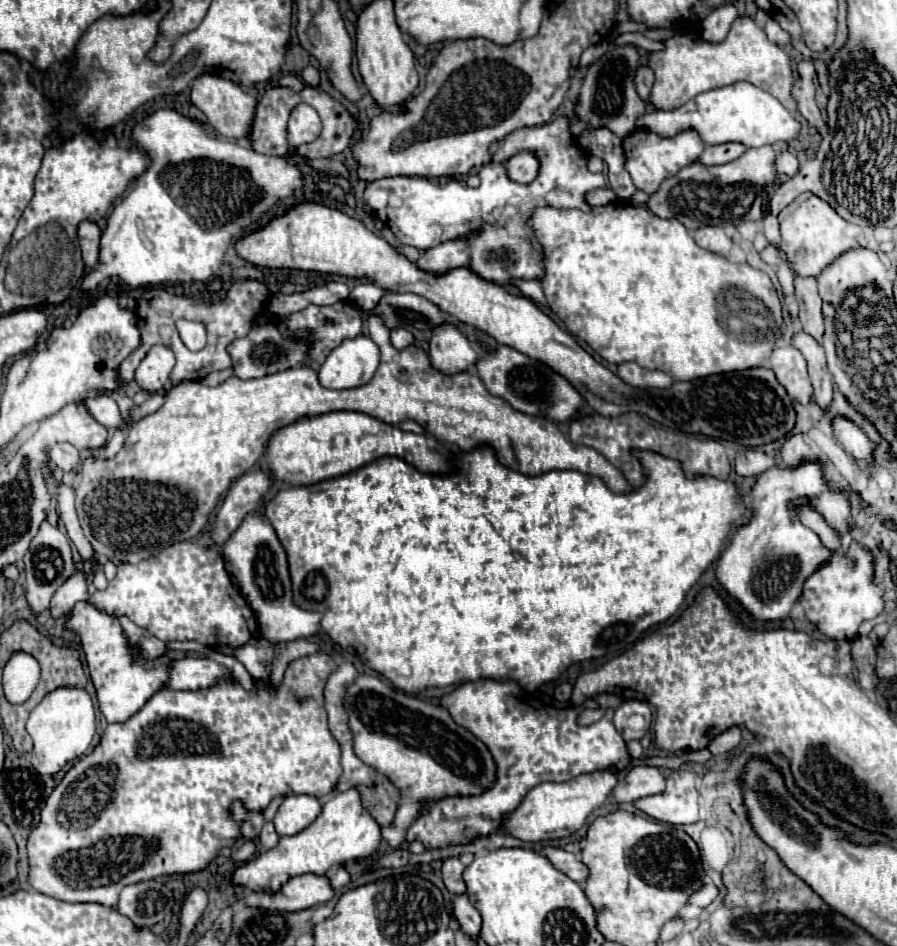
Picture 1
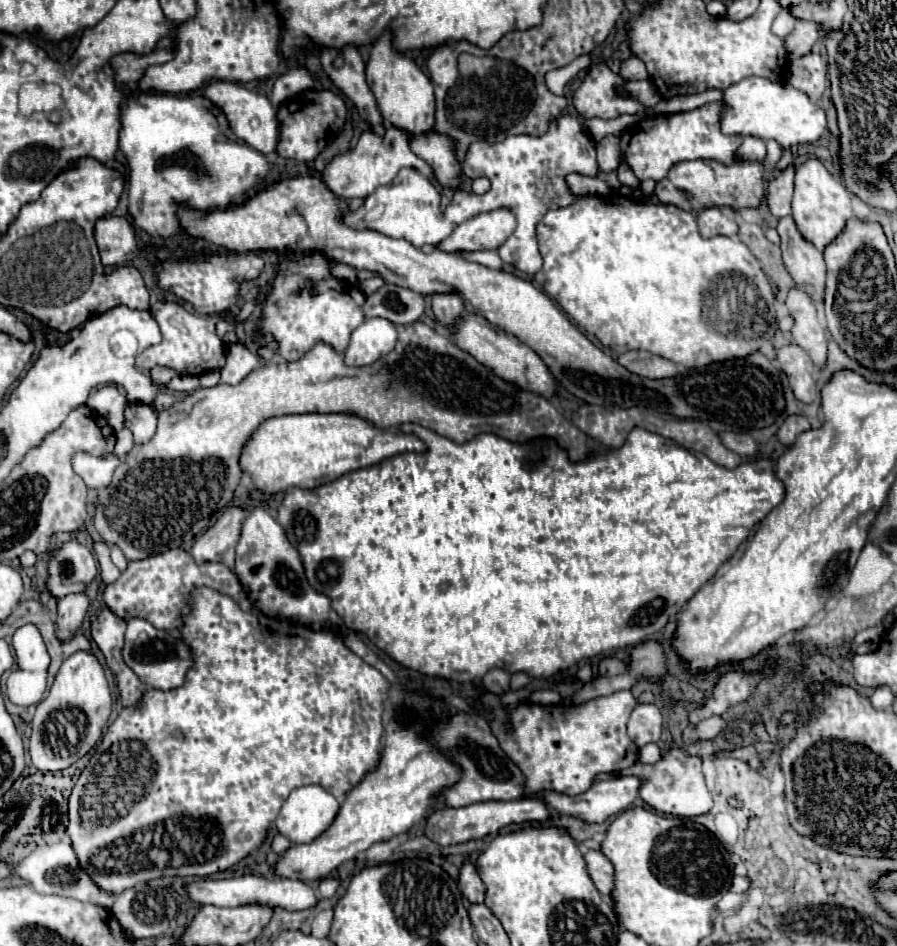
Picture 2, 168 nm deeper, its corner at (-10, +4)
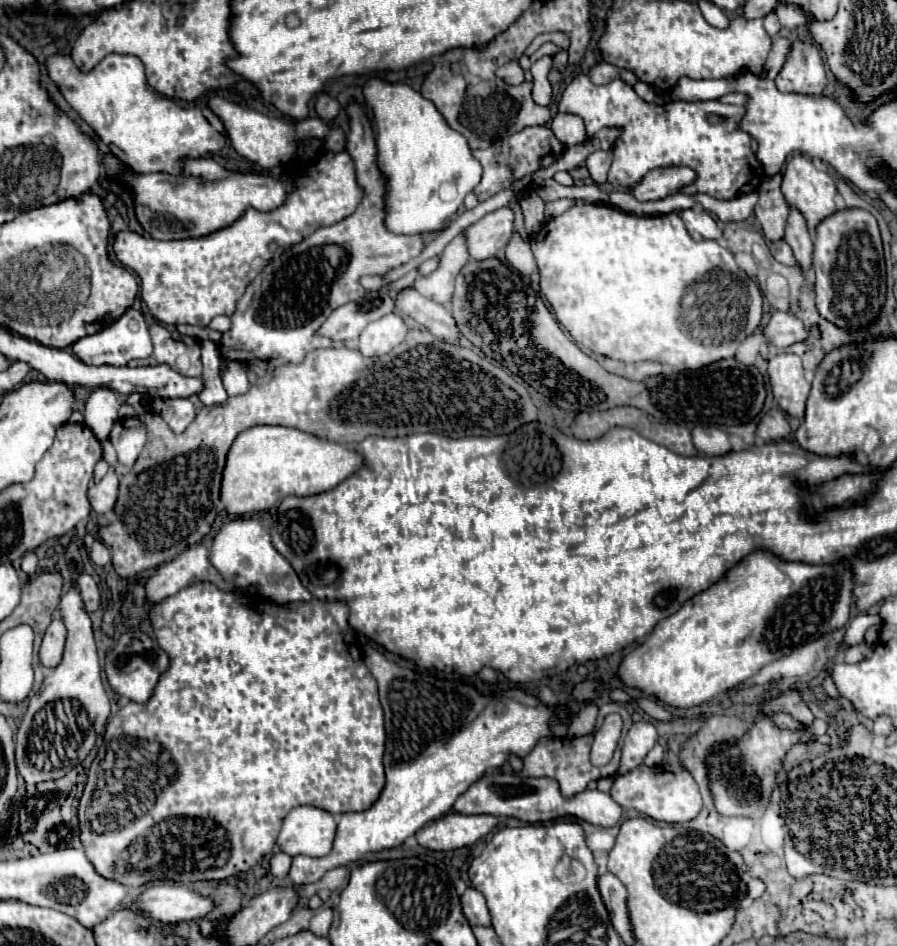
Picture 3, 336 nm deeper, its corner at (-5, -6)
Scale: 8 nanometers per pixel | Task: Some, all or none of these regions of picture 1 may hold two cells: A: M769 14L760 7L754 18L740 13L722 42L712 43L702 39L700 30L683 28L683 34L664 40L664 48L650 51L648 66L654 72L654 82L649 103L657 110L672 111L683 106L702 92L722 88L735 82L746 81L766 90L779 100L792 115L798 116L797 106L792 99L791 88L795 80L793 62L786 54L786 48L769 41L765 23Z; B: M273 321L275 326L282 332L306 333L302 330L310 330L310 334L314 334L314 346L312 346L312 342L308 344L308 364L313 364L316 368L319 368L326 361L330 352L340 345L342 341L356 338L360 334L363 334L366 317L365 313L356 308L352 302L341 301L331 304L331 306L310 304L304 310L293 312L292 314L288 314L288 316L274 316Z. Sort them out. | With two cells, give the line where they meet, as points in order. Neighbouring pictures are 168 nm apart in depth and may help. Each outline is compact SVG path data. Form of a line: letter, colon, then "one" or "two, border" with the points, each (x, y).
A: one
B: one

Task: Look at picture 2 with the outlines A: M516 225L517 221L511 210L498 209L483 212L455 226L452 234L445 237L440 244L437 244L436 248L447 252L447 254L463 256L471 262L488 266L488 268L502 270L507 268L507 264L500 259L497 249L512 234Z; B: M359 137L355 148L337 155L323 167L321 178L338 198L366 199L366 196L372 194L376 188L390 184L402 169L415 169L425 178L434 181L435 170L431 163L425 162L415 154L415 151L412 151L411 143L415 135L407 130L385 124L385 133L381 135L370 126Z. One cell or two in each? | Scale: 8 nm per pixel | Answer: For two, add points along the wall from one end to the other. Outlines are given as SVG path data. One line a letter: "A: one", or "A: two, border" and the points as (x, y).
A: two, border (496, 251), (493, 249), (482, 249), (460, 252), (458, 254)
B: one

